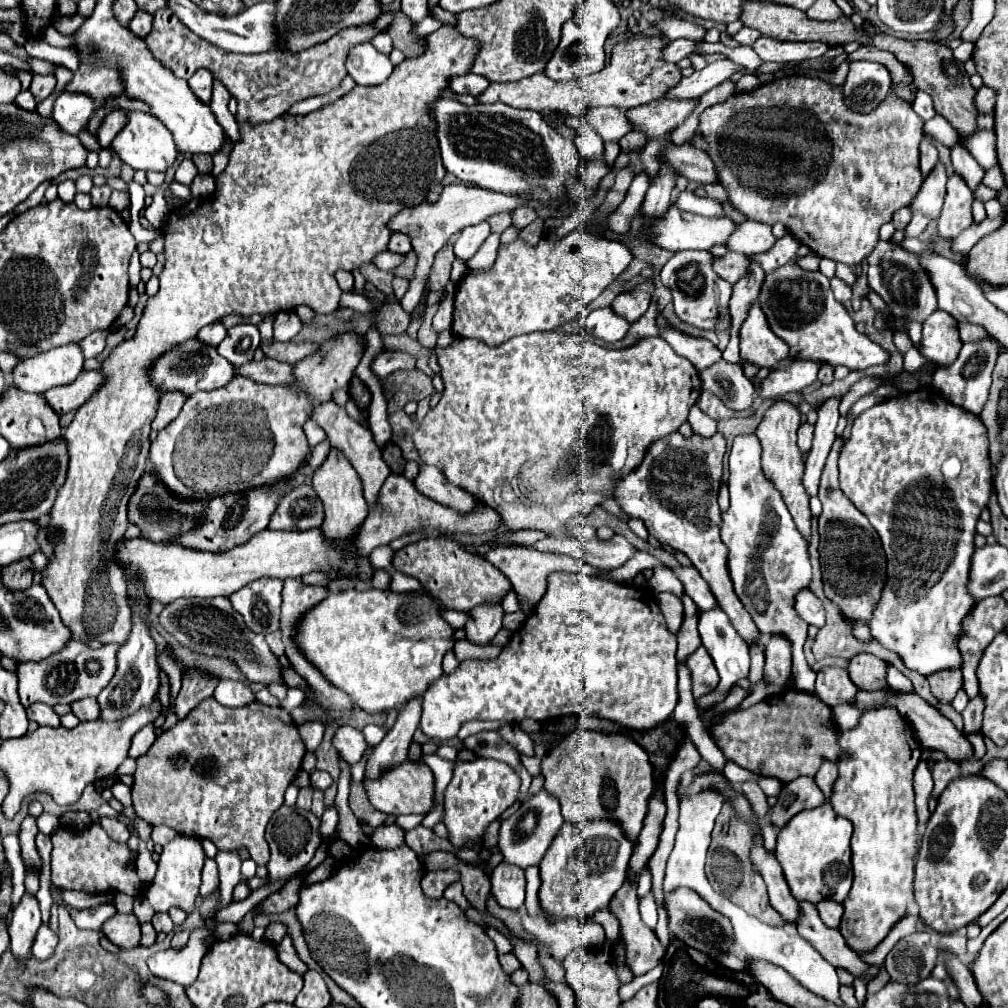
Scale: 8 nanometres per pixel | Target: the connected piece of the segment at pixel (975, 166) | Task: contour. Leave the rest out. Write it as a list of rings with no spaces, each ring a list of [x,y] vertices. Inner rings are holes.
[[[959,143],[951,149],[951,159],[953,159],[955,173],[965,179],[965,183],[967,183],[967,187],[969,187],[971,191],[975,191],[977,185],[981,183],[983,175],[985,175],[983,167],[981,167],[981,165],[973,159],[973,155],[971,155],[967,149],[963,149]]]

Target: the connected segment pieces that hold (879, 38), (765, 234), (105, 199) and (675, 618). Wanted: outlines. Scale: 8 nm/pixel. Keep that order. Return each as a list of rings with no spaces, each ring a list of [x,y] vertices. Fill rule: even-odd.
[[[863,33],[859,37],[859,43],[861,45],[875,45],[883,51],[891,51],[901,63],[907,63],[913,71],[913,77],[915,77],[915,87],[929,93],[933,97],[933,105],[935,105],[935,111],[939,115],[943,115],[951,127],[959,133],[959,141],[965,143],[967,137],[975,135],[977,131],[977,115],[979,111],[975,109],[975,103],[973,103],[973,97],[975,97],[975,89],[973,85],[969,83],[969,75],[963,67],[961,61],[957,61],[951,53],[949,47],[943,47],[943,45],[935,45],[935,43],[929,43],[929,41],[907,41],[907,39],[897,39],[897,37],[889,37],[885,33],[875,33],[871,39],[867,39],[867,35]]]
[[[743,221],[735,227],[735,231],[727,239],[727,249],[743,255],[755,255],[765,253],[773,247],[775,237],[771,233],[771,225],[757,223],[757,221]]]
[[[109,185],[91,189],[91,203],[93,203],[93,207],[105,207],[109,203],[109,197],[111,197],[111,187]]]
[[[659,593],[657,595],[657,605],[667,619],[669,631],[679,633],[681,623],[683,623],[683,603],[681,603],[681,599],[677,595],[671,595],[671,593]]]

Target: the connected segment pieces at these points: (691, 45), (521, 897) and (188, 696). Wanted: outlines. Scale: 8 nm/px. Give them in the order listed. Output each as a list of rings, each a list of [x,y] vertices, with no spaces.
[[[675,39],[663,51],[665,59],[669,59],[673,63],[677,63],[683,57],[689,57],[691,53],[699,53],[697,51],[697,41],[691,41],[691,39]]]
[[[499,863],[491,873],[491,897],[505,909],[519,909],[525,903],[525,873],[519,867]]]
[[[187,675],[187,677],[183,677],[183,687],[181,687],[181,691],[179,691],[177,699],[175,699],[177,717],[183,719],[203,699],[211,697],[217,683],[219,683],[217,679],[211,679],[211,677],[205,677],[205,675]]]

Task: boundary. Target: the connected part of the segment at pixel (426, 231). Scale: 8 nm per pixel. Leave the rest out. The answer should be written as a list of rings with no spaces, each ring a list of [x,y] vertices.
[[[445,185],[439,201],[435,203],[419,203],[417,207],[407,207],[403,211],[399,211],[397,215],[391,217],[391,221],[387,223],[387,227],[393,233],[405,233],[407,237],[411,237],[413,243],[413,251],[417,253],[417,267],[415,267],[415,275],[409,281],[409,291],[405,293],[405,297],[401,299],[401,307],[407,315],[413,313],[413,309],[417,307],[427,277],[431,273],[431,265],[433,265],[433,257],[435,253],[445,245],[445,241],[453,235],[459,233],[461,229],[465,229],[467,225],[475,225],[481,223],[485,219],[489,219],[495,213],[511,213],[517,205],[527,203],[527,199],[513,199],[511,195],[497,195],[495,191],[485,191],[481,187],[467,187],[467,185]]]

